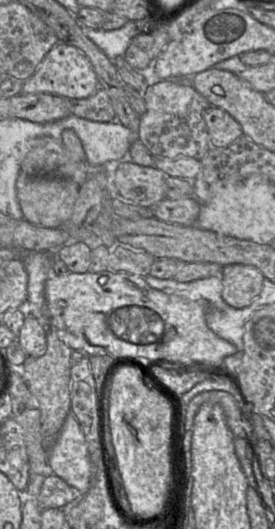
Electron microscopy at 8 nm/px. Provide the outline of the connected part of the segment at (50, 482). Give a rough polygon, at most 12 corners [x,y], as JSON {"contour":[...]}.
{"contour":[[52,474],[41,486],[38,505],[62,509],[82,495]]}

